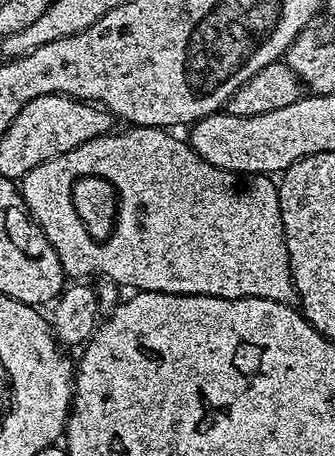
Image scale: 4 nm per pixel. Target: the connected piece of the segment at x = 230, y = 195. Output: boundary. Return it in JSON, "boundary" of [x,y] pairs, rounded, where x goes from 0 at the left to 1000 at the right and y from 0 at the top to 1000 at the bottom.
{"boundary":[[[382,276],[367,283],[373,289],[337,285],[310,298],[269,303],[269,311],[245,311],[221,329],[197,338],[167,342],[155,351],[125,355],[125,364],[101,364],[90,382],[78,382],[66,397],[66,419],[75,447],[93,465],[96,480],[119,489],[122,482],[143,485],[143,474],[179,474],[197,478],[197,491],[179,491],[179,518],[227,518],[221,493],[209,482],[221,471],[215,450],[215,401],[221,401],[245,377],[257,382],[293,382],[316,390],[316,399],[346,395],[358,404],[364,423],[364,454],[346,474],[346,502],[334,507],[325,526],[307,531],[284,526],[278,535],[251,535],[251,553],[227,544],[227,553],[191,553],[179,568],[182,583],[194,599],[215,610],[263,610],[272,596],[296,599],[301,605],[325,605],[349,621],[382,636],[415,636],[421,640],[496,640],[501,645],[543,645],[546,649],[648,649],[651,654],[794,654],[833,667],[872,667],[887,656],[884,629],[872,616],[872,586],[860,572],[860,550],[854,548],[854,522],[848,520],[848,498],[842,496],[842,469],[836,467],[836,417],[821,393],[788,382],[707,382],[678,377],[660,368],[645,368],[627,355],[615,355],[594,338],[573,327],[570,316],[537,307],[510,287],[487,281],[412,281]]]}

